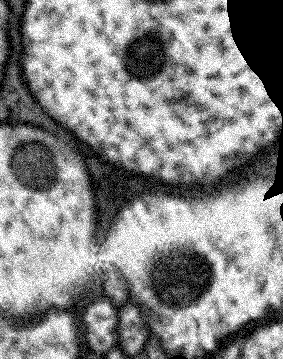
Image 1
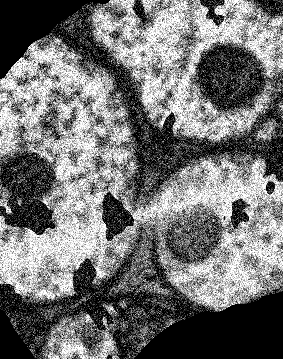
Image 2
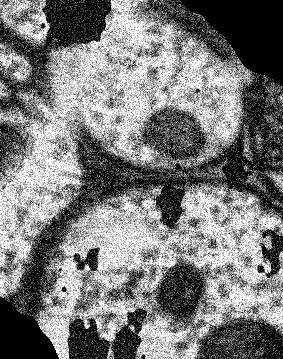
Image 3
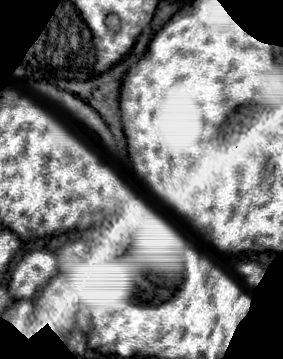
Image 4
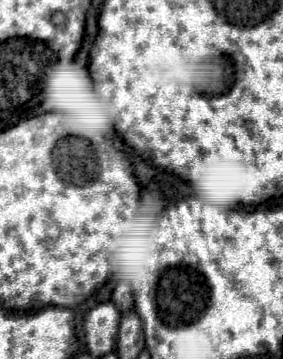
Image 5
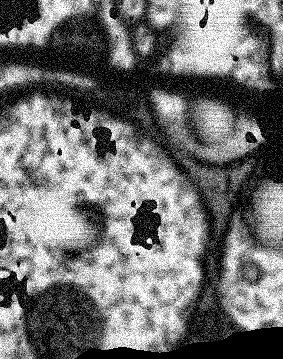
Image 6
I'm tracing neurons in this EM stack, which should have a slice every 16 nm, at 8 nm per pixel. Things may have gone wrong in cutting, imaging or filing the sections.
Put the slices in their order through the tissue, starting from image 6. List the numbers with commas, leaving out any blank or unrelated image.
6, 4, 5, 2, 1, 3

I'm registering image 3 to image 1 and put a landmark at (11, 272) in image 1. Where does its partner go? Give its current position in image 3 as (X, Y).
(123, 51)

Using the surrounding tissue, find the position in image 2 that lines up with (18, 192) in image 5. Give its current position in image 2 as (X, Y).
(251, 263)

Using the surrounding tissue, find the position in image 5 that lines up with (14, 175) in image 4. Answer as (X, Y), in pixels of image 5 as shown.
(26, 267)

